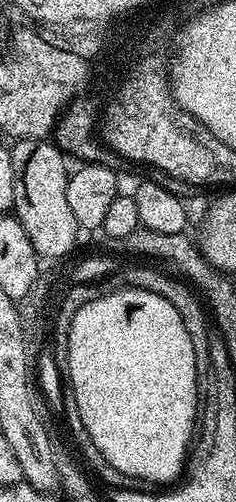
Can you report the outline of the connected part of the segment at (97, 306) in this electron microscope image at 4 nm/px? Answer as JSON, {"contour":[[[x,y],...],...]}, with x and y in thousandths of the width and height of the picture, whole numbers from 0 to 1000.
{"contour":[[[597,568],[534,572],[525,578],[470,582],[453,590],[428,590],[377,606],[352,608],[318,624],[297,651],[292,711],[297,743],[284,749],[284,763],[314,779],[318,801],[335,819],[339,849],[373,863],[394,890],[419,894],[436,910],[487,934],[504,934],[504,940],[547,946],[576,958],[619,954],[631,962],[699,962],[682,966],[716,966],[737,958],[763,956],[775,940],[788,936],[792,908],[805,904],[809,884],[826,875],[826,847],[818,855],[818,843],[831,845],[839,841],[835,727],[809,675],[792,667],[788,649],[775,647],[775,633],[746,622],[737,608],[725,608],[720,600],[695,598],[669,584],[619,578]]]}

